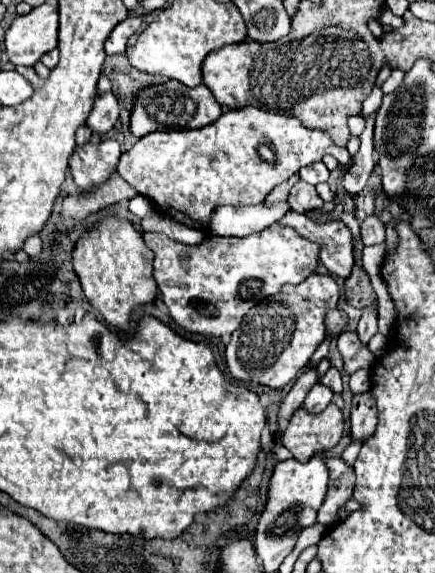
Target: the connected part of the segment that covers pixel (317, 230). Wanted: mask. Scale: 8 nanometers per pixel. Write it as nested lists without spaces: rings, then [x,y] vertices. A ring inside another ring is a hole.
[[[290,211],[280,219],[280,223],[294,227],[302,237],[320,245],[320,261],[332,275],[346,279],[352,273],[352,239],[348,227],[342,221],[314,223],[306,215]]]

